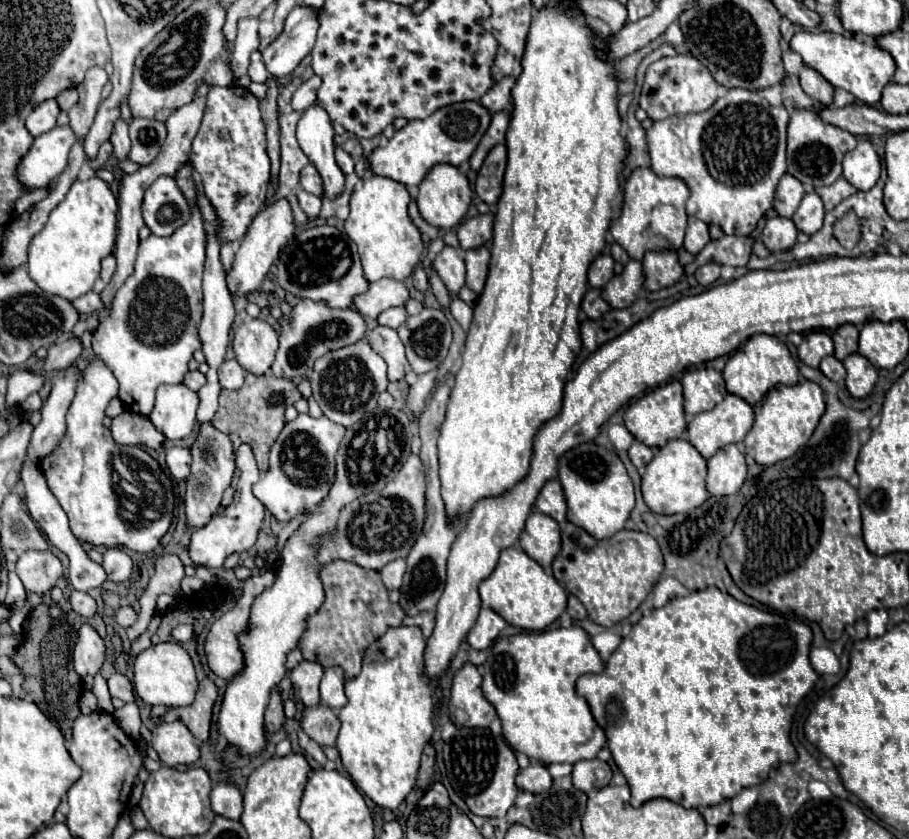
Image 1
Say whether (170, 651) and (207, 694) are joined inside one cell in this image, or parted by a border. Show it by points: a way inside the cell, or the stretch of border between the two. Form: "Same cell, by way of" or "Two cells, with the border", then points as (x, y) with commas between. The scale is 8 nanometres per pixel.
Two cells, with the border (168, 709), (192, 704), (198, 690), (198, 680), (192, 658), (183, 648), (182, 644)

